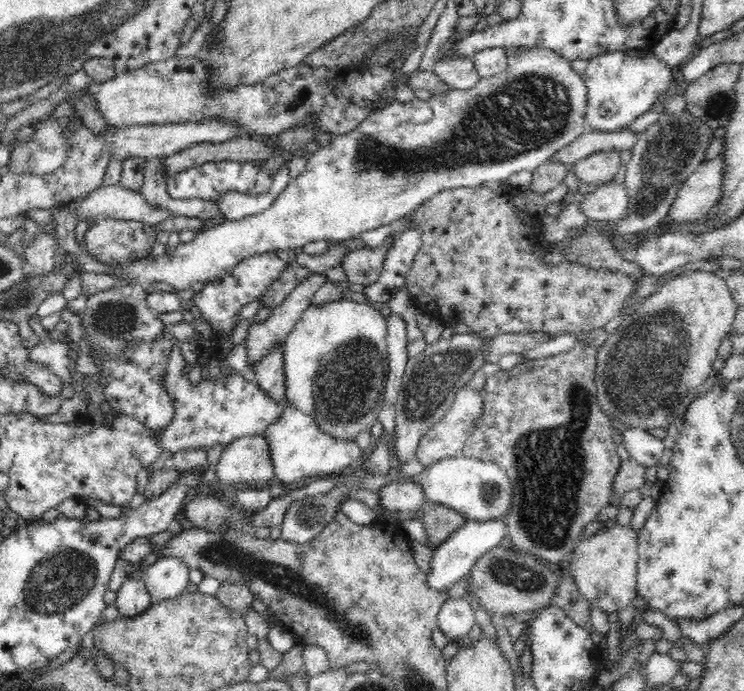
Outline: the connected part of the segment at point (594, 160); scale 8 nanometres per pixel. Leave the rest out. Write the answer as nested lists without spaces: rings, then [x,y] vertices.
[[[612,149],[589,154],[577,160],[571,168],[584,184],[606,183],[614,179],[618,169],[622,168],[620,151]]]

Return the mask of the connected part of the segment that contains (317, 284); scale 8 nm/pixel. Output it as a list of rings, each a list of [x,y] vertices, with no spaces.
[[[314,273],[303,282],[299,283],[299,286],[296,286],[296,289],[278,306],[275,308],[268,319],[251,325],[249,331],[247,332],[247,337],[245,338],[246,343],[246,352],[248,355],[248,361],[254,363],[256,368],[259,366],[260,362],[264,361],[264,358],[267,358],[267,354],[270,353],[270,350],[280,344],[280,346],[288,338],[288,334],[294,330],[296,322],[301,319],[302,314],[311,306],[312,298],[316,295],[316,292],[327,284],[326,274],[317,274]]]

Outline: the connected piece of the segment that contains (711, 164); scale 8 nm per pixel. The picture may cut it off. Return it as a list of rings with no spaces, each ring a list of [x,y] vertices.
[[[724,155],[702,163],[677,192],[667,215],[666,223],[699,222],[712,214],[722,198],[722,182],[726,169]]]

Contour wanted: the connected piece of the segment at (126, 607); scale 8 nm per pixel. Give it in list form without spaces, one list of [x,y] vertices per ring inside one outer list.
[[[126,578],[117,591],[115,606],[121,616],[136,616],[151,604],[151,596],[141,579]]]

